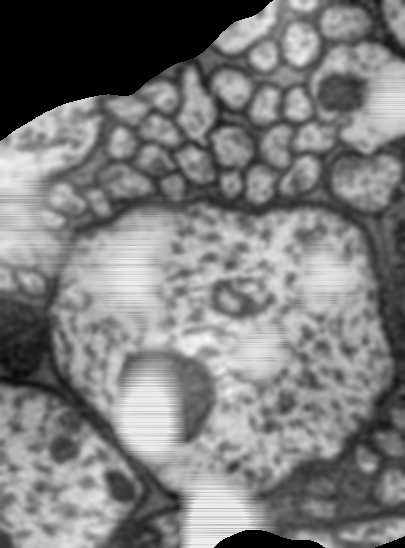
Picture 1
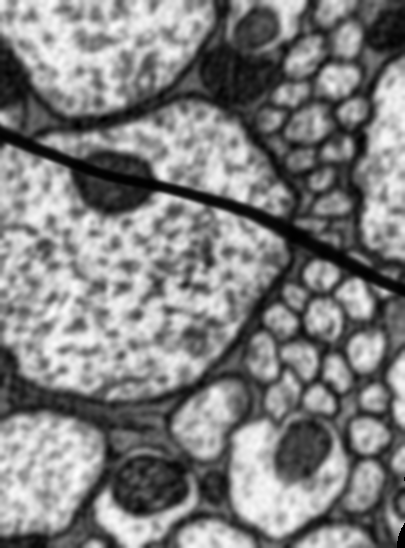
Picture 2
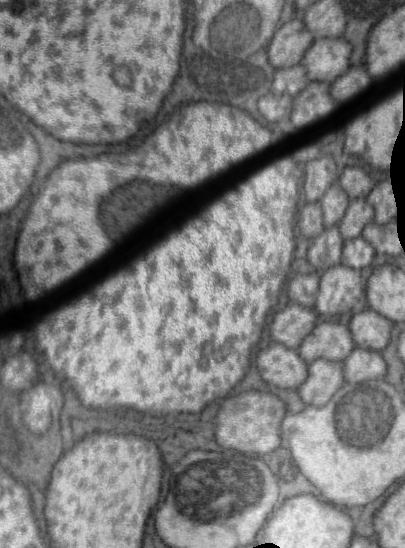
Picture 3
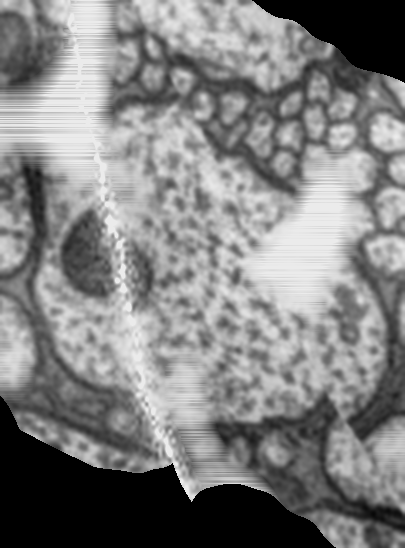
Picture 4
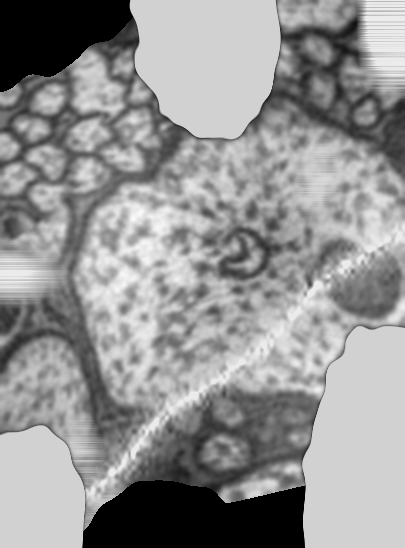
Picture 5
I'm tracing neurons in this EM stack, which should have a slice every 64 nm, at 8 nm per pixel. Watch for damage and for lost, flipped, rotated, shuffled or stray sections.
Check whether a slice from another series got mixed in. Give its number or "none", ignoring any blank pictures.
none

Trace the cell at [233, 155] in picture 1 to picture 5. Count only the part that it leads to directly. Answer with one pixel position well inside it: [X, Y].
[84, 137]

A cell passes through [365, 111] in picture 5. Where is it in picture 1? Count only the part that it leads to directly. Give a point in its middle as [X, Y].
[33, 283]

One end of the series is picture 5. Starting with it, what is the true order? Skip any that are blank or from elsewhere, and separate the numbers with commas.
5, 1, 2, 4, 3

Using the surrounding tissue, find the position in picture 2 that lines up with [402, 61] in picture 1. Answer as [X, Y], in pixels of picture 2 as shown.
[300, 528]

